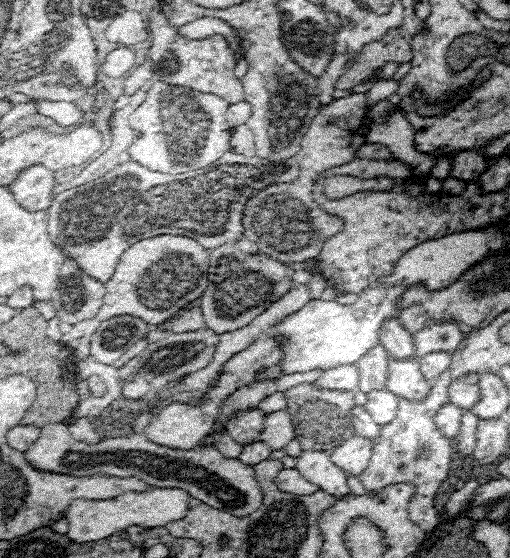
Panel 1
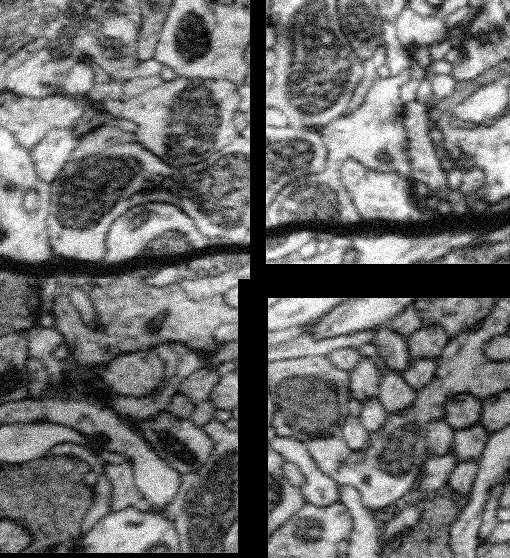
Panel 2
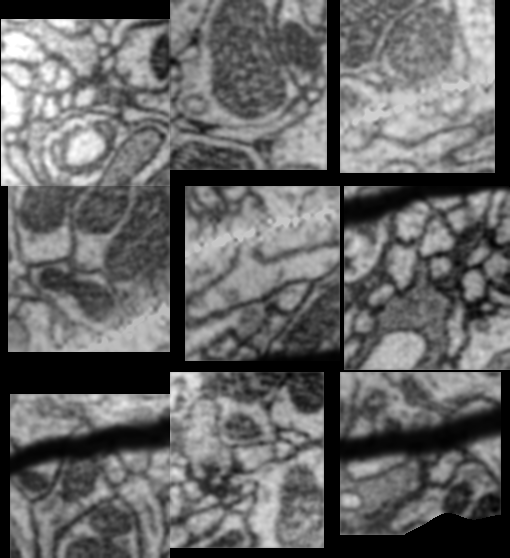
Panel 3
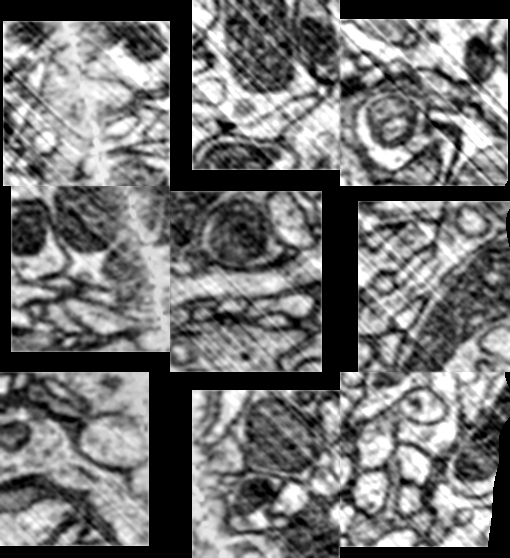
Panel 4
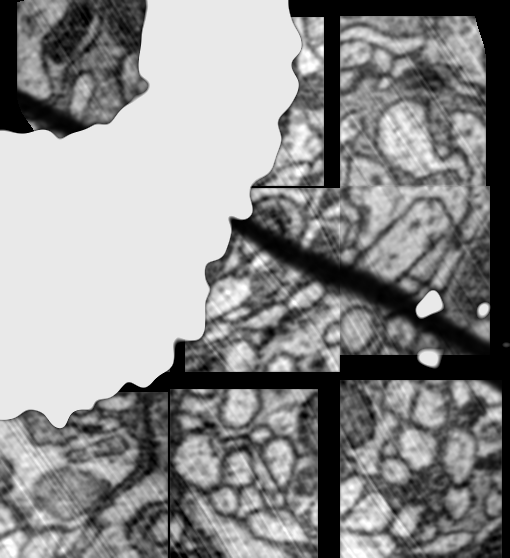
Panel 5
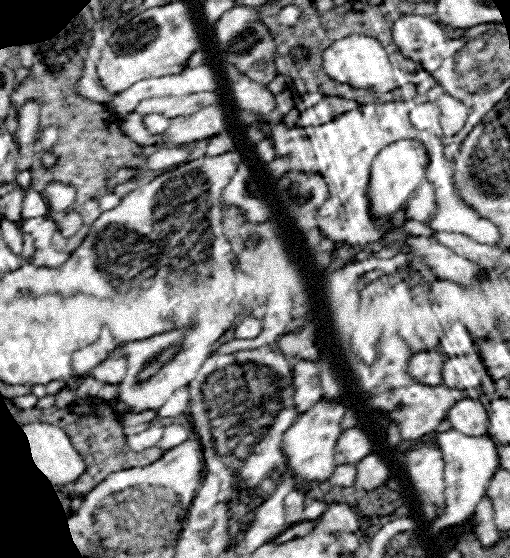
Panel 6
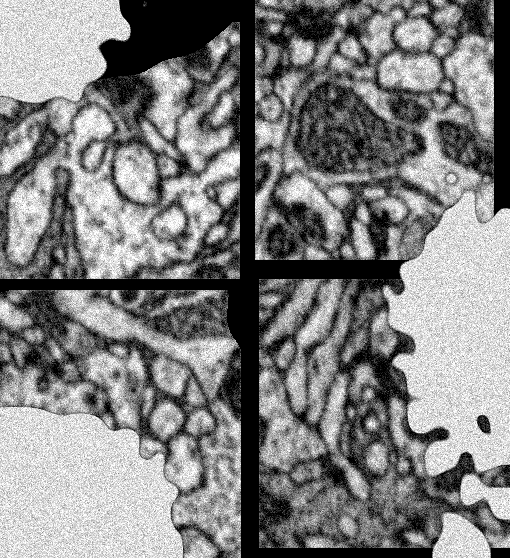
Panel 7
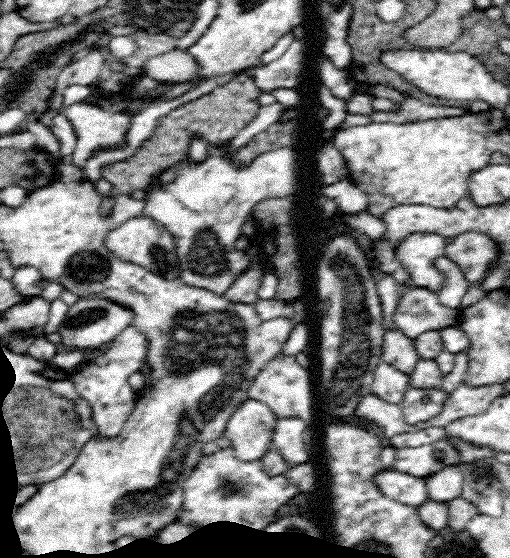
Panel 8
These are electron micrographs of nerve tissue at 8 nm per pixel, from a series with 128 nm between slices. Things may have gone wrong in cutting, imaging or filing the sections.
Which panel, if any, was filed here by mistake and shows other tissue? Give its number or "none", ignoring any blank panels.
none

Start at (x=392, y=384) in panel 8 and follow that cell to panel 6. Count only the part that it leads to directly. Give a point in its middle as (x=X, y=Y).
(x=425, y=365)

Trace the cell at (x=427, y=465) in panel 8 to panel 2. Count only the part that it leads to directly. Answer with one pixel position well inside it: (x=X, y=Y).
(x=373, y=413)

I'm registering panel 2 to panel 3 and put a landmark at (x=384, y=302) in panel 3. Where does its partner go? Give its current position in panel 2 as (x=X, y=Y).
(x=410, y=528)

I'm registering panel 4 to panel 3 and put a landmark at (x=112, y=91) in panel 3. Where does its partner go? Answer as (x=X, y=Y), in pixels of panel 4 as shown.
(x=427, y=71)

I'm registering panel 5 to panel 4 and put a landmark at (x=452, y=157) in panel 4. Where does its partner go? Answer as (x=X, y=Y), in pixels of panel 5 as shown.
(x=477, y=151)

